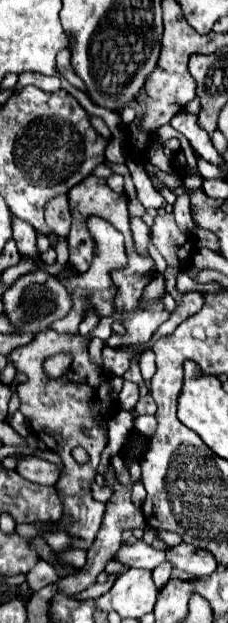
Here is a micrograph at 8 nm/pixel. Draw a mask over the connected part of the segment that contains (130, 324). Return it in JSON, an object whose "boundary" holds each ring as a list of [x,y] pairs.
{"boundary":[[[161,300],[147,308],[145,312],[137,312],[135,316],[127,318],[123,322],[123,326],[127,328],[127,336],[111,336],[107,340],[107,346],[129,346],[129,344],[141,344],[141,342],[147,342],[153,332],[169,318],[169,312],[165,310],[165,306],[161,304]]]}

